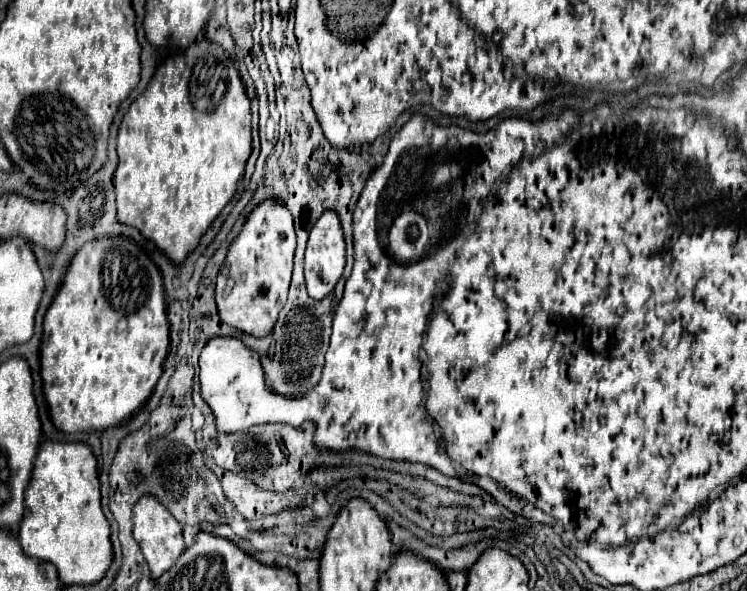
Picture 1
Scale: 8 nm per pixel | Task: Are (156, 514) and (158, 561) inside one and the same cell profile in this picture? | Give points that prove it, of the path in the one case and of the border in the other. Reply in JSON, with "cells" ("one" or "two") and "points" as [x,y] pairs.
{"cells":"one","points":[[157,538]]}

